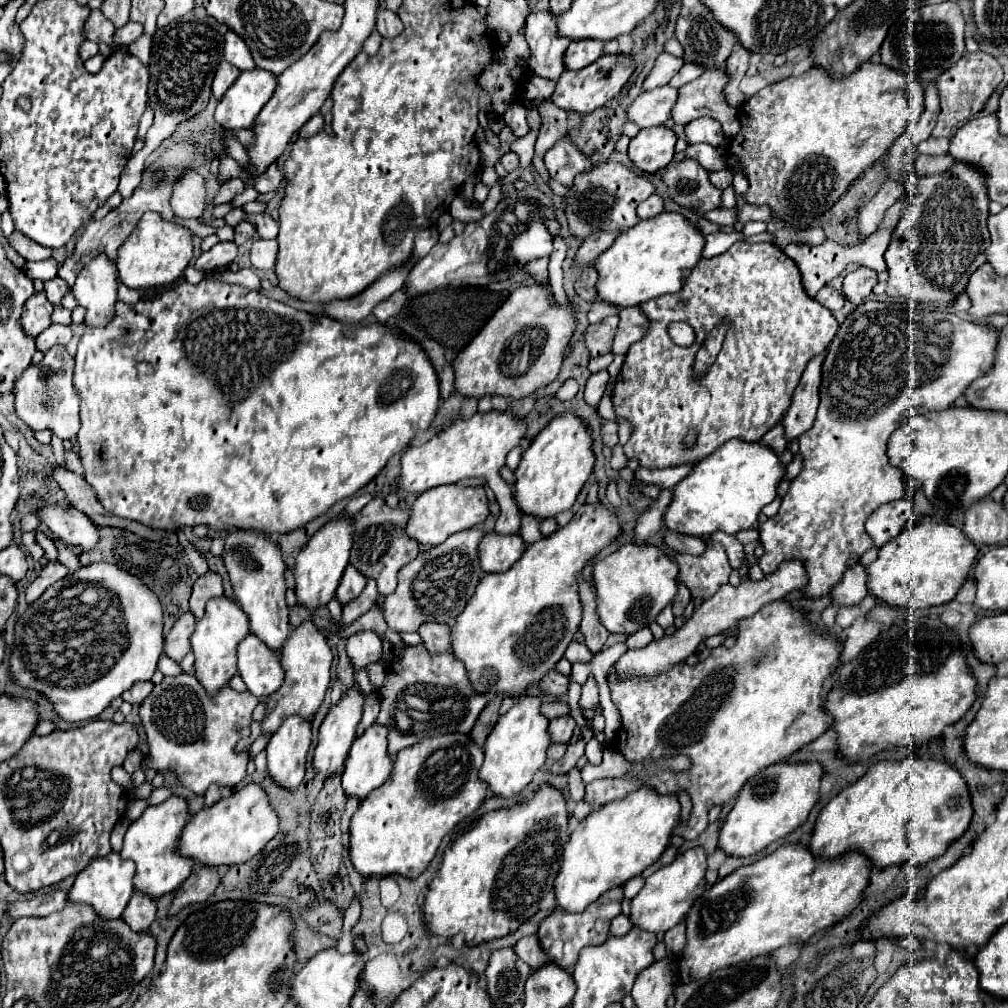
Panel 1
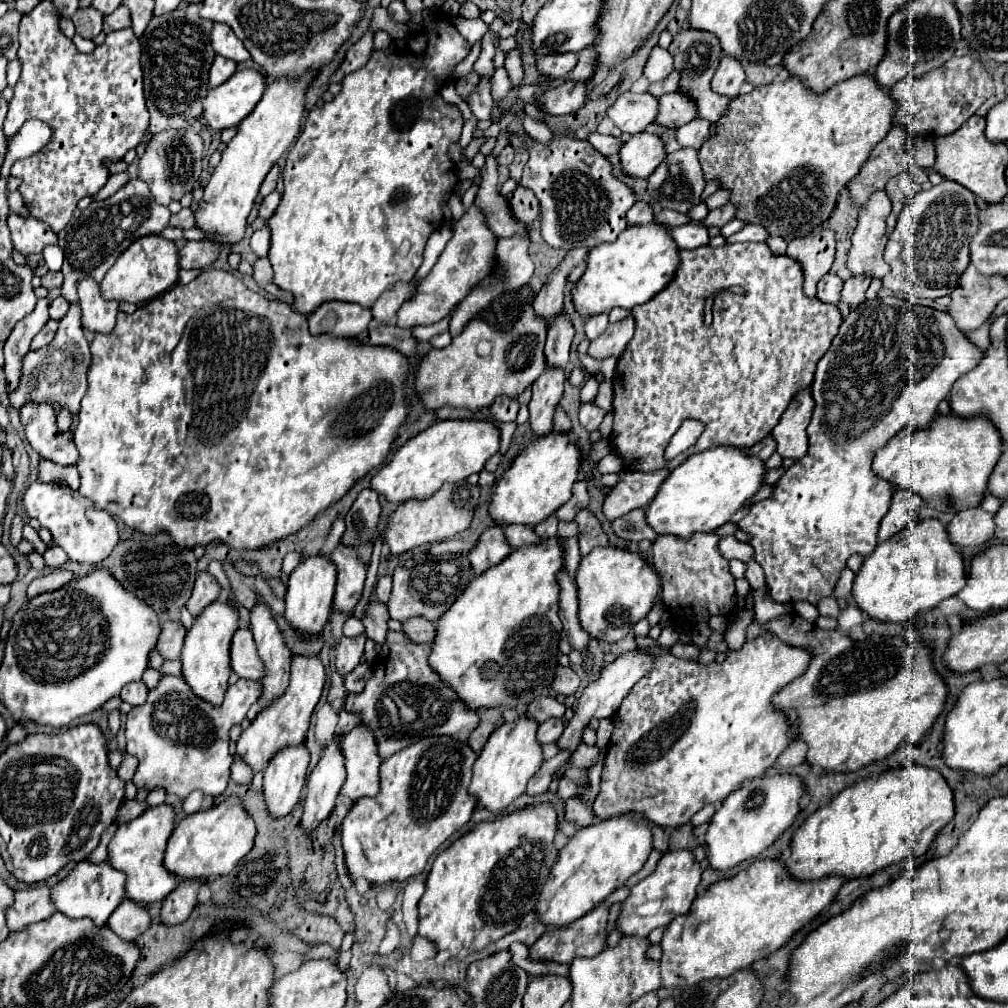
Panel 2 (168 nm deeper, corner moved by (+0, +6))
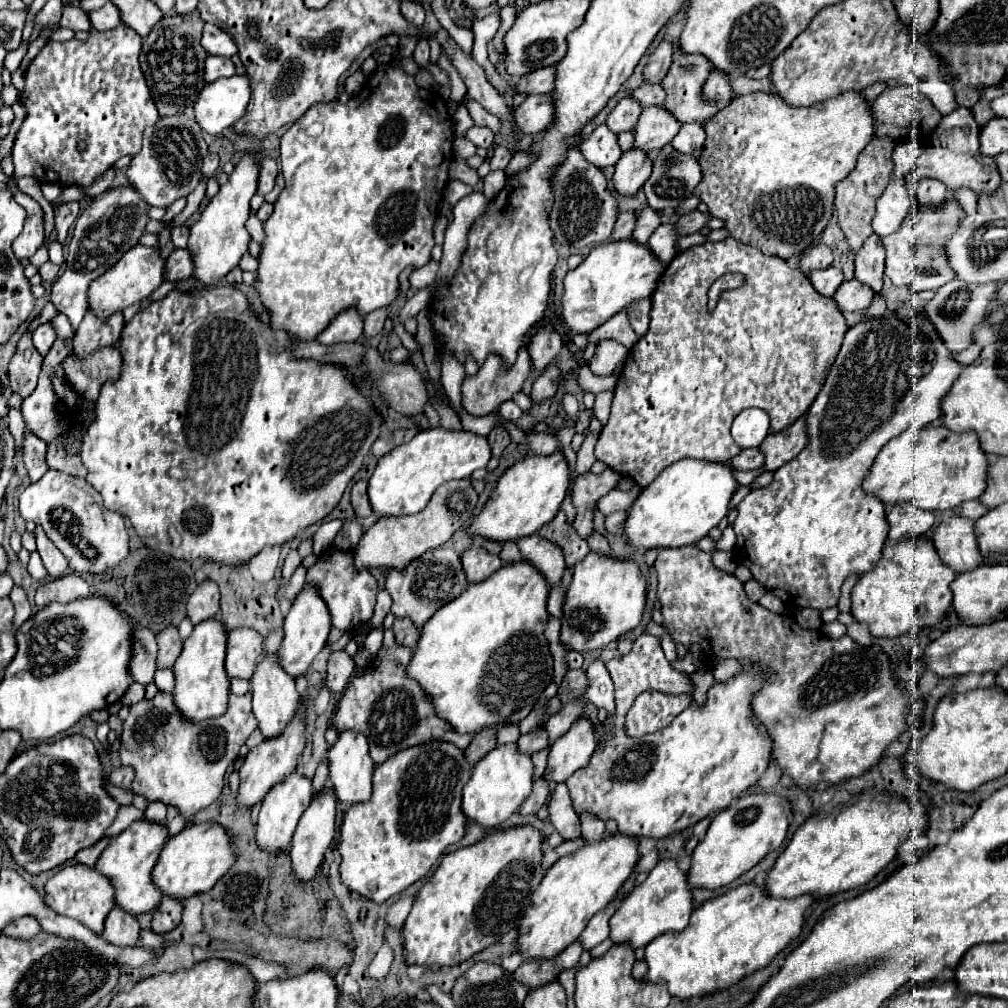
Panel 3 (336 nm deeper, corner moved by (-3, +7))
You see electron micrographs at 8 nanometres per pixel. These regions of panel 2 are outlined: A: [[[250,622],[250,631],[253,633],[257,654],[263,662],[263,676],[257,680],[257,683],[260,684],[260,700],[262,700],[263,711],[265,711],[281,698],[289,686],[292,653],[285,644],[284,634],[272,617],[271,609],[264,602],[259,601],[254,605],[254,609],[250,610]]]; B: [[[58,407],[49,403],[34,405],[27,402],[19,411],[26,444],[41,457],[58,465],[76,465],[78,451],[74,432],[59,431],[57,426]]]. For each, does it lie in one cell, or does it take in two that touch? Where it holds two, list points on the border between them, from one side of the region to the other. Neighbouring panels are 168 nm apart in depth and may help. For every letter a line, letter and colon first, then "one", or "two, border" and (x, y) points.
A: one
B: one

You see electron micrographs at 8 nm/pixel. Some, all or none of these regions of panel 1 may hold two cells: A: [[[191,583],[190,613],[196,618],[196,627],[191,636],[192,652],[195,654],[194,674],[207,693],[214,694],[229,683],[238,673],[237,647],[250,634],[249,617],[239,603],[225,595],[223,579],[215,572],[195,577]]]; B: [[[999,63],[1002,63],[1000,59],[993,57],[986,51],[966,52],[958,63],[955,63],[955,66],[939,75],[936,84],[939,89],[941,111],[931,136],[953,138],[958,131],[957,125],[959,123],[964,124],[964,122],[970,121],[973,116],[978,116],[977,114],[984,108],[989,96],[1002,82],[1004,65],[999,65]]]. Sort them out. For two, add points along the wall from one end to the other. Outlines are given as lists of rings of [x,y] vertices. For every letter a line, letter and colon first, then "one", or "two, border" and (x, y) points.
A: two, border (224, 595), (212, 598), (205, 605), (203, 616), (196, 621)
B: one

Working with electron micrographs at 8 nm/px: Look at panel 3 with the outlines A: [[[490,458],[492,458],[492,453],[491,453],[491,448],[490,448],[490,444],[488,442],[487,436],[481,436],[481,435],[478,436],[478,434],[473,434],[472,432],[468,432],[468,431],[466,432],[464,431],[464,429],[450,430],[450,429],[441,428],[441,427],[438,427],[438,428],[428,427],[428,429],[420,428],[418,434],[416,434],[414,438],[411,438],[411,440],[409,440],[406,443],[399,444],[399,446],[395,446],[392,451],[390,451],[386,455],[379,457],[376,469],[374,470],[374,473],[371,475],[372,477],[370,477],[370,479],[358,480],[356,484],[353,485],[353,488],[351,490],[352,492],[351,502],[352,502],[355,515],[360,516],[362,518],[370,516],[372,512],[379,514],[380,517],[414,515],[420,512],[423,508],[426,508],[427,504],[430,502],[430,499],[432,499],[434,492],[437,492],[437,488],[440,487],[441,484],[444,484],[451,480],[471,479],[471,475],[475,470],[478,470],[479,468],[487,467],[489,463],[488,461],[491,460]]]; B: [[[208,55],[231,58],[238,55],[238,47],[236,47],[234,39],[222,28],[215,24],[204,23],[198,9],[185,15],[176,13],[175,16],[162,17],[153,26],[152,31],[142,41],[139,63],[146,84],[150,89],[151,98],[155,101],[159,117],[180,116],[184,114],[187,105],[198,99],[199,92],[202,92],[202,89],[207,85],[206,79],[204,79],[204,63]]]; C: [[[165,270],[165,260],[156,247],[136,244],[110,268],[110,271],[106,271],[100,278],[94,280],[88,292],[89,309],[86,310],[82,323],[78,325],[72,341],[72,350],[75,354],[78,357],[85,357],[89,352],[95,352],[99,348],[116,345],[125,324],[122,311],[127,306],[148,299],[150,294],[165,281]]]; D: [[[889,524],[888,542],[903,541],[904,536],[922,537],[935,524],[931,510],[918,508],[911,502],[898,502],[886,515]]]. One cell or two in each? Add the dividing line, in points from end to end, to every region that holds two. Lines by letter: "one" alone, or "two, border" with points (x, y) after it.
A: two, border (367, 479), (366, 493), (373, 511)
B: two, border (205, 23), (202, 26), (200, 43), (208, 54)
C: two, border (89, 309), (100, 318), (104, 318), (117, 310), (121, 311)
D: one

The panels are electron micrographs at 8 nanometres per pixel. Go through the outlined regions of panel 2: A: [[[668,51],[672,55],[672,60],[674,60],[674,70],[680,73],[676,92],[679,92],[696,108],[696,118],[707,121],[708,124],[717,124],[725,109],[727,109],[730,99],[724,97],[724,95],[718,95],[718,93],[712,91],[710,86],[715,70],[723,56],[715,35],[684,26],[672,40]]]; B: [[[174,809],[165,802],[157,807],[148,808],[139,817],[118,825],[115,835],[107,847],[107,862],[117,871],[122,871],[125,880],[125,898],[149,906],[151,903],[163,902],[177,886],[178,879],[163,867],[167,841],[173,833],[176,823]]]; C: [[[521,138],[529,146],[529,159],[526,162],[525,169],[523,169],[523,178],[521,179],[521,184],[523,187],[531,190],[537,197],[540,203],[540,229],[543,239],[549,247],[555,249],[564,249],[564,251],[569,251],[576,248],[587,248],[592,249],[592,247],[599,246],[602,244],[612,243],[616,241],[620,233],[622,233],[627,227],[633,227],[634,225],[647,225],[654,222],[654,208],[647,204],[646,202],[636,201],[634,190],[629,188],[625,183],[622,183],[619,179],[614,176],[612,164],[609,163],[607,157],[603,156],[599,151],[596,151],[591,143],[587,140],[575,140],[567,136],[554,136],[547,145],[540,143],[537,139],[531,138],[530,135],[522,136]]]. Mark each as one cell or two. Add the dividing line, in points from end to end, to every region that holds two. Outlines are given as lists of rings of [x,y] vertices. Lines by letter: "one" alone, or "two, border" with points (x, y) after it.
A: one
B: one
C: two, border (636, 201), (625, 214), (628, 226)

